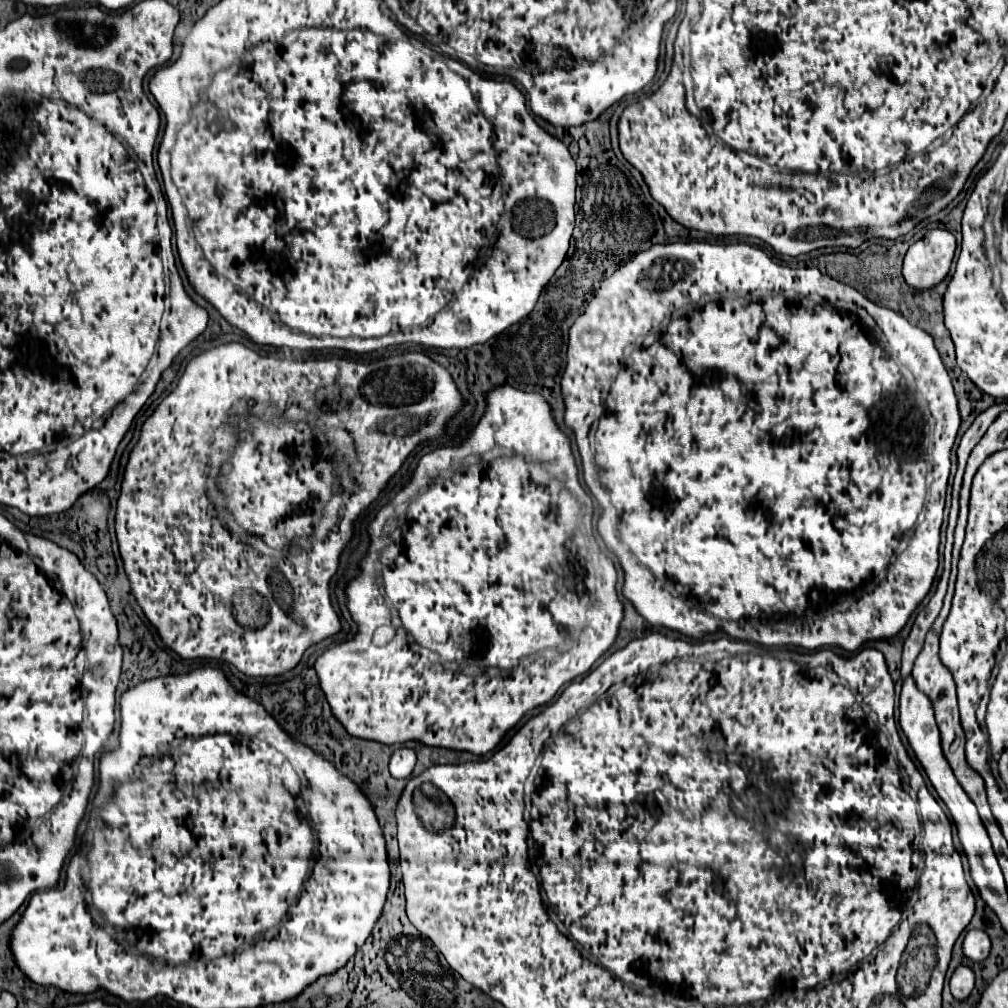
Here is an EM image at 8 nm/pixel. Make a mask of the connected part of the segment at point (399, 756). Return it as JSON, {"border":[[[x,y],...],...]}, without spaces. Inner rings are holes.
{"border":[[[403,746],[403,748],[395,750],[393,756],[391,756],[391,762],[389,762],[391,776],[395,776],[395,778],[409,778],[413,768],[415,768],[415,760],[417,760],[417,756],[415,756],[413,748]]]}

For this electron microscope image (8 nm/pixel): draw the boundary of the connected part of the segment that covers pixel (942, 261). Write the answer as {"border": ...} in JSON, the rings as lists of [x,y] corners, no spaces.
{"border":[[[935,228],[917,240],[905,254],[903,276],[909,286],[925,290],[939,284],[951,266],[955,254],[955,236],[949,230]]]}

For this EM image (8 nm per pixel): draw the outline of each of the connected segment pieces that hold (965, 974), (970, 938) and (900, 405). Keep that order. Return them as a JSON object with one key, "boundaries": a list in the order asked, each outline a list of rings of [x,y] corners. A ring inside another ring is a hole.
{"boundaries":[[[[959,966],[959,968],[953,972],[951,982],[949,982],[953,998],[955,998],[955,1000],[965,1000],[965,998],[971,994],[973,984],[975,984],[975,976],[973,976],[971,968]]],[[[969,930],[963,940],[963,956],[971,962],[983,962],[989,956],[991,942],[983,930]]],[[[675,242],[675,244],[655,244],[645,252],[639,252],[625,266],[621,266],[615,274],[605,278],[601,286],[593,292],[593,296],[585,302],[583,314],[573,322],[569,330],[569,346],[567,346],[567,366],[561,378],[561,394],[565,402],[565,424],[573,430],[583,465],[584,480],[597,504],[601,508],[601,516],[597,522],[597,532],[607,544],[607,550],[617,556],[619,566],[625,574],[623,596],[633,604],[639,616],[643,616],[651,626],[667,628],[677,634],[683,634],[693,640],[703,640],[709,634],[725,632],[727,636],[743,642],[757,642],[763,646],[797,646],[805,650],[821,650],[821,648],[841,648],[845,652],[855,652],[863,644],[871,640],[885,640],[897,636],[907,624],[913,610],[927,596],[935,572],[937,572],[937,548],[939,548],[939,530],[943,524],[945,497],[951,468],[951,448],[955,444],[961,423],[957,396],[953,392],[951,376],[947,374],[937,348],[933,346],[933,338],[919,330],[913,322],[909,322],[903,314],[879,306],[866,296],[857,292],[847,284],[833,280],[831,276],[821,274],[817,268],[787,268],[775,264],[763,250],[749,244],[709,244],[709,242]],[[929,462],[933,462],[933,484],[927,488],[927,472]],[[909,532],[909,546],[899,552],[899,544]]]]}

